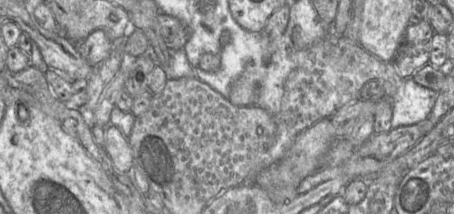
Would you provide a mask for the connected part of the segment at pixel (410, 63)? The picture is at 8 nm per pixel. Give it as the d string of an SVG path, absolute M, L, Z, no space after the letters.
M430 22L410 23L394 59L403 79L412 78L421 67L429 64L431 41L435 34Z

